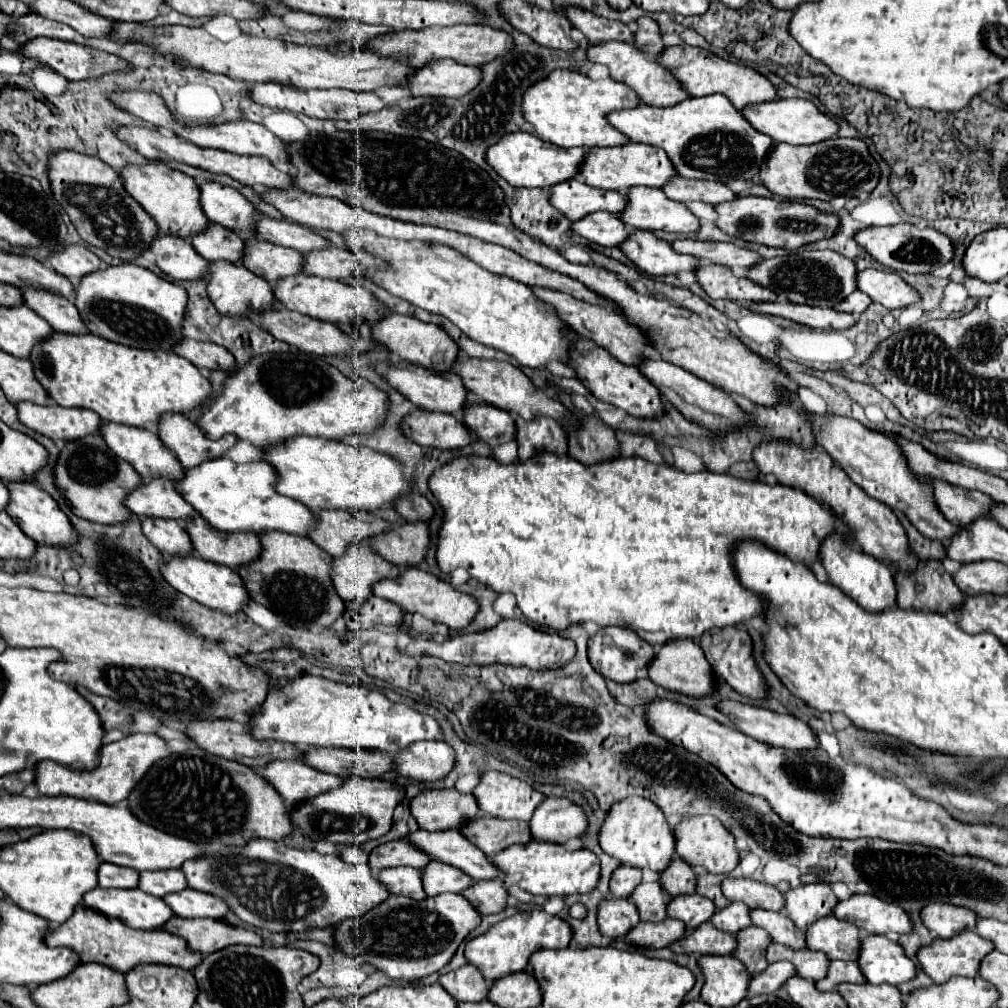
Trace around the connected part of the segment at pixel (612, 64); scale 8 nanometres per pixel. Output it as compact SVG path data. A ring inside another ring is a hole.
M609 42L609 44L591 44L587 48L587 58L591 62L599 62L605 64L611 72L611 78L617 82L627 84L629 88L633 88L633 92L637 92L637 96L641 96L643 104L649 106L673 106L687 96L687 92L683 92L677 84L677 80L665 70L661 68L655 60L651 62L643 52L639 52L633 44L625 44L625 42Z

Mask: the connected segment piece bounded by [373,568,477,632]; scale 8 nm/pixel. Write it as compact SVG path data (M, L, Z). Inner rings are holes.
M407 568L399 574L397 580L381 580L373 586L373 594L385 600L395 602L403 612L409 614L421 614L425 618L431 618L435 622L445 624L449 630L465 630L473 618L477 616L477 600L469 594L463 594L459 590L455 590L451 584L439 580L437 576L433 576L427 570L421 568Z

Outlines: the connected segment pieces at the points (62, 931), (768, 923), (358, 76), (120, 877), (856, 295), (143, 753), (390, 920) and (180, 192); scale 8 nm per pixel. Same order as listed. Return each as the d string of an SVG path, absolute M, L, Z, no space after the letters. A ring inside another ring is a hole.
M77 906L73 916L57 926L55 930L49 928L45 934L45 944L47 946L61 946L73 950L81 962L99 962L103 966L111 966L117 972L127 972L137 964L145 962L157 962L157 964L171 964L179 966L185 970L193 970L201 960L203 954L191 952L185 944L183 938L169 934L165 930L155 930L155 932L143 932L125 926L121 920L111 920L91 908Z
M755 908L755 910L751 910L749 916L751 916L751 922L755 926L769 932L773 942L779 942L779 944L783 944L787 948L795 948L795 950L805 948L803 930L799 930L799 934L797 934L797 926L783 912Z
M113 20L113 24L117 24L117 32L113 32L113 36L109 36L111 40L125 44L125 42L141 42L147 44L151 48L155 48L161 56L173 56L175 62L179 66L187 66L187 68L203 68L207 72L217 72L217 74L225 74L233 80L243 80L243 82L279 82L279 84L289 84L295 88L349 88L355 92L369 92L375 90L379 86L397 86L401 84L407 74L411 72L411 66L397 62L393 58L383 58L365 50L347 50L345 54L331 54L321 46L299 46L299 44L291 44L291 42L283 42L283 40L269 40L269 38L255 38L255 36L237 36L229 42L221 42L217 38L213 38L211 34L207 34L203 28L189 28L189 26L145 26L145 24L137 24L137 22L117 22Z
M99 864L97 870L101 888L135 888L139 884L139 872L131 868L117 868L117 864Z
M855 290L855 292L851 292L845 300L841 300L841 304L837 304L835 310L839 310L839 312L849 312L849 314L855 314L855 316L857 316L857 314L861 314L869 304L871 304L869 296L863 294L863 292L859 292L859 290Z
M129 734L117 742L105 744L99 750L99 764L93 770L71 770L53 760L41 760L35 768L35 786L45 796L75 796L85 800L97 800L103 804L115 804L129 796L133 786L143 778L143 774L155 764L157 760L169 756L169 748L165 740L157 734Z
M449 892L425 900L389 896L363 916L337 924L335 944L339 950L363 958L367 964L385 972L393 980L415 982L441 970L477 924L477 910L461 894Z
M151 162L147 166L129 166L129 172L121 174L121 178L125 180L125 190L155 218L161 234L173 234L189 240L195 232L209 228L209 220L205 212L201 212L199 184L191 176L171 170L163 162Z

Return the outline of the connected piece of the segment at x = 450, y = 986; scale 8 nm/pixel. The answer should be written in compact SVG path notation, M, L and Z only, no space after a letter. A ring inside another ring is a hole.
M471 964L455 972L443 974L439 978L439 984L459 1002L481 1002L487 998L487 990L489 990L489 984L485 982L485 978Z

